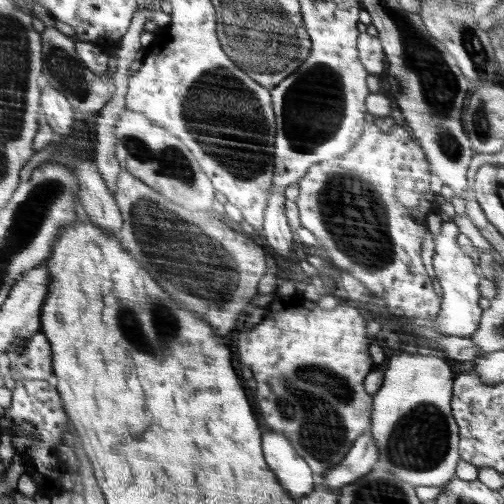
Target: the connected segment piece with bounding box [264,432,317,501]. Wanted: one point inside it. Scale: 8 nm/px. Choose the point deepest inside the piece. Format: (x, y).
(295, 474)

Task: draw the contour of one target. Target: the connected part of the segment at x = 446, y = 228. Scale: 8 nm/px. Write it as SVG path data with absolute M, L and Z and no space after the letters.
M454 220L444 221L440 230L433 236L435 253L432 256L432 266L442 287L443 305L440 308L440 315L437 315L433 321L436 324L436 330L441 335L469 337L479 330L479 323L482 322L480 320L482 308L478 306L478 300L482 298L478 292L482 276L476 272L476 266L470 255L460 247L458 228L456 228Z

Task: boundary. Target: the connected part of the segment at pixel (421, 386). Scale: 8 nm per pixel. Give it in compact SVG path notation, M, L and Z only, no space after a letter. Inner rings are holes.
M403 352L399 355L389 356L390 361L384 370L384 380L380 388L373 394L374 396L374 410L372 410L372 424L370 431L375 437L376 445L379 446L379 460L375 464L375 469L386 470L392 472L396 478L404 480L410 486L443 486L455 478L456 467L459 460L462 458L459 455L459 425L455 421L452 414L451 400L454 394L454 377L452 370L446 363L445 358L436 357L433 355L410 354Z

